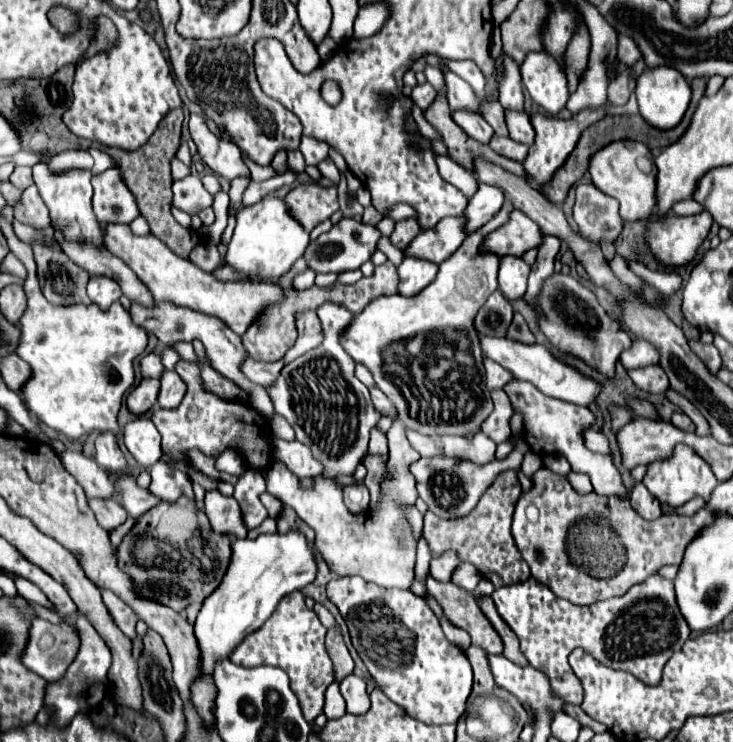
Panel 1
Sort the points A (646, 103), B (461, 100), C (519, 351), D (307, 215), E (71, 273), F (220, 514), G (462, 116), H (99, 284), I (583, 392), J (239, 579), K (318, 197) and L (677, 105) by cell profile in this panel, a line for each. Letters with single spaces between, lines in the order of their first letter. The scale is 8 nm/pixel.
A L
B
C I
D K
E
F
G
H
J

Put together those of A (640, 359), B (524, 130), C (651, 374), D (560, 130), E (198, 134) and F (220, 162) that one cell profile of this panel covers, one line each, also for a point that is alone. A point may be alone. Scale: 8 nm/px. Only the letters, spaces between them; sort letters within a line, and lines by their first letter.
A
B
C
D
E F

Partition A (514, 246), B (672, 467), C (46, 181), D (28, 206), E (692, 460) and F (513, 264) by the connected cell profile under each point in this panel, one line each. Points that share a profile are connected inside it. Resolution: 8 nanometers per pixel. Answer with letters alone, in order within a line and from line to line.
A
B E
C
D
F

